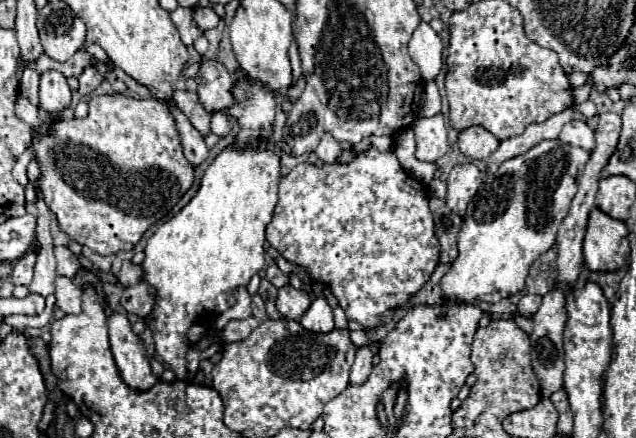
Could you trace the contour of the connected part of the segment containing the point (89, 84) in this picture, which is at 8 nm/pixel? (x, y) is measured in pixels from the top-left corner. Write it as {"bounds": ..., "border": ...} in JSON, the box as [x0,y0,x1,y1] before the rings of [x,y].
{"bounds":[79,67,103,95],"border":[[[87,67],[79,77],[79,93],[89,95],[93,89],[97,89],[103,81],[103,75],[95,67]]]}

